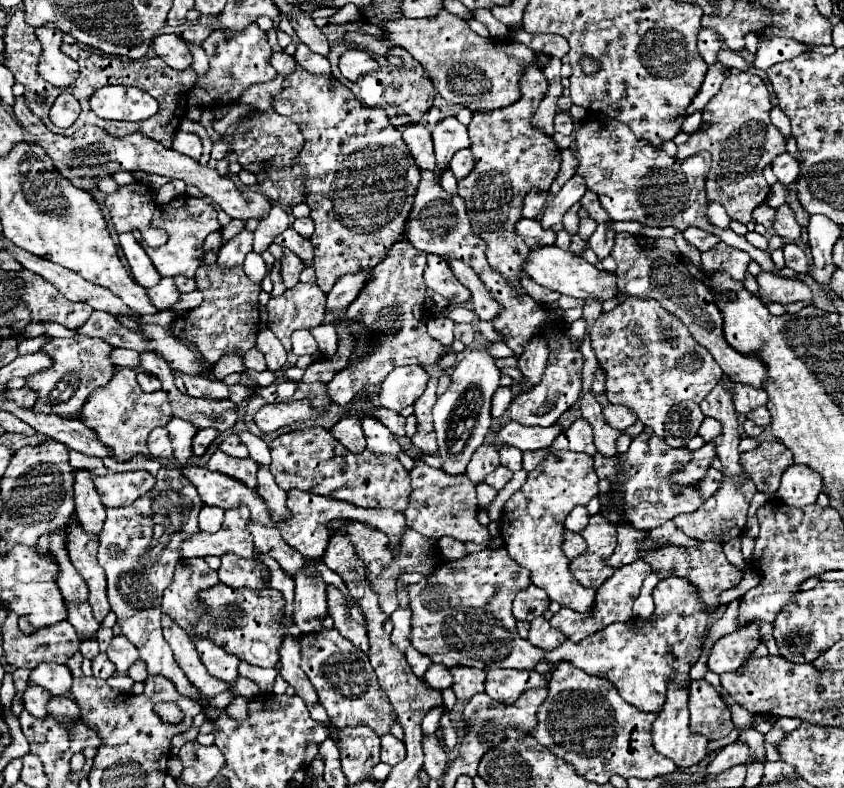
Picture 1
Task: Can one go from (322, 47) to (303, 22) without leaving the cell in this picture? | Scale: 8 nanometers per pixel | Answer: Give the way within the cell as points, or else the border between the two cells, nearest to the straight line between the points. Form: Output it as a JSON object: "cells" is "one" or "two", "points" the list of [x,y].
{"cells":"one","points":[[309,35]]}

